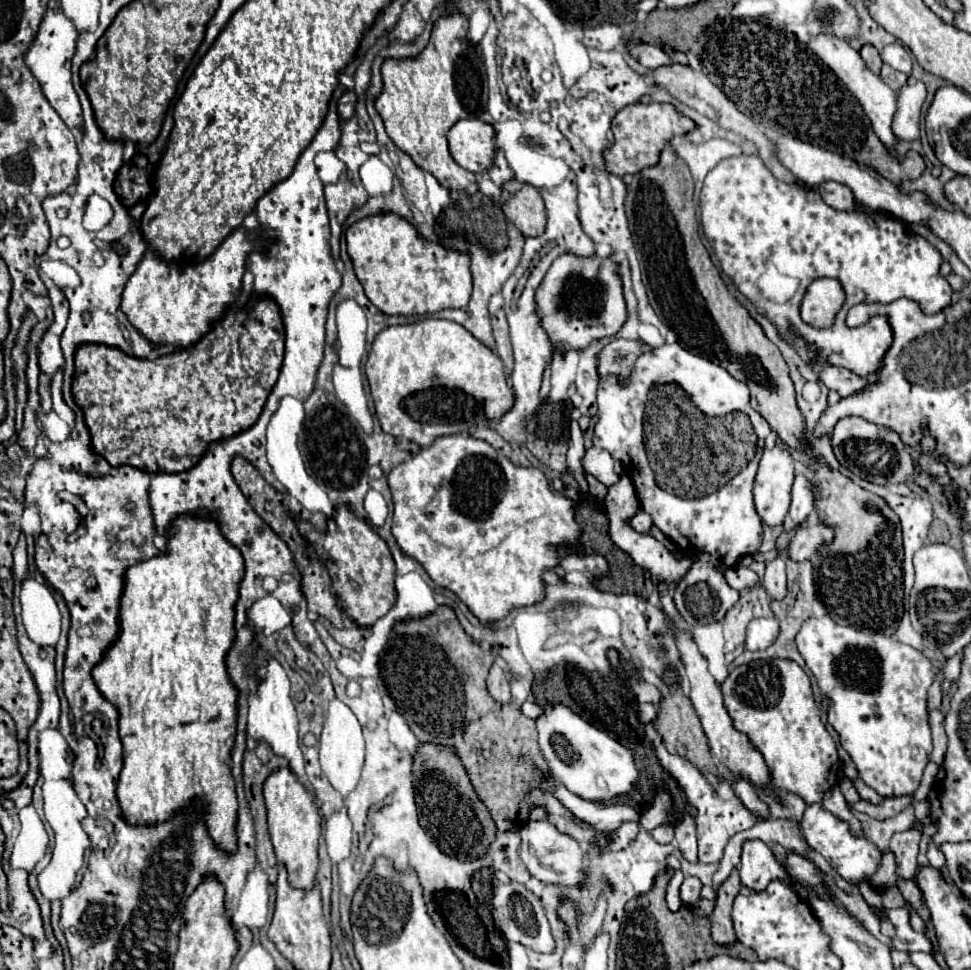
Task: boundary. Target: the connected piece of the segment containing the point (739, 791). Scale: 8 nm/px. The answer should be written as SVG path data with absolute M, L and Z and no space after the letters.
M734 778L734 792L736 792L736 796L744 802L744 806L746 806L748 810L752 810L758 818L764 818L764 816L766 816L768 806L758 798L756 788L754 788L752 784L748 784L748 780Z

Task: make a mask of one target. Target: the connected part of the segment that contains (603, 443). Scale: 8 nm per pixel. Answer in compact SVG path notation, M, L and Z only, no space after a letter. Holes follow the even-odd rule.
M664 344L656 350L646 350L632 366L630 376L622 382L618 376L608 374L600 380L598 386L598 422L594 428L594 446L604 448L612 454L614 460L620 460L630 476L636 496L644 512L648 512L654 524L678 546L682 554L694 558L694 564L680 580L674 590L674 604L682 618L688 624L710 624L718 622L726 616L726 612L738 602L738 590L730 588L722 576L724 568L732 568L738 560L746 554L758 552L762 544L762 520L752 502L752 484L760 462L760 450L764 448L764 440L770 434L770 424L750 406L750 392L748 386L734 376L730 376L724 368L712 364L706 358L686 352L678 344ZM656 380L676 380L680 388L688 388L692 392L692 400L704 408L704 412L734 412L742 410L752 420L752 426L758 434L758 452L756 460L748 464L740 476L734 476L724 488L706 496L706 498L680 498L666 490L662 490L656 480L654 472L648 464L644 442L642 442L642 418L644 418L644 400L648 398L648 388L656 384ZM698 582L708 584L708 588L716 594L716 598L708 598L706 602L688 602L686 590Z

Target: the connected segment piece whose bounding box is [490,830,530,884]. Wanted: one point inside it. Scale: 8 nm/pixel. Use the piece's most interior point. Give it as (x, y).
(505, 848)

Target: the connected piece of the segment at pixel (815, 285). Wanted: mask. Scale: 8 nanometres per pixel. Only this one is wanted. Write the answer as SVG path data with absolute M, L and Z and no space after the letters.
M814 280L802 300L802 320L816 328L830 326L842 304L844 290L840 288L840 284L836 284L836 280Z

